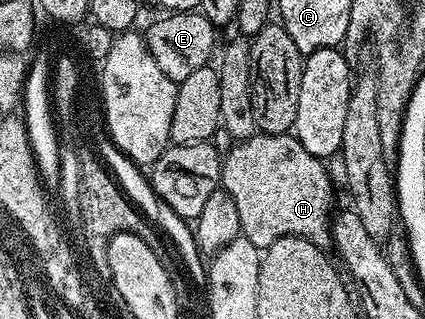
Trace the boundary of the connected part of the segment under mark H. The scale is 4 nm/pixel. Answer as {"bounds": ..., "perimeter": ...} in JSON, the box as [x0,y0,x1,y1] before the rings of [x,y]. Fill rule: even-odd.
{"bounds":[220,133,333,249],"perimeter":[[[257,133],[249,139],[237,142],[220,164],[220,182],[222,189],[234,197],[234,205],[238,205],[238,221],[240,234],[249,239],[258,248],[265,248],[283,235],[297,235],[309,239],[321,249],[333,246],[332,239],[332,179],[328,176],[325,160],[314,153],[306,153],[296,140],[295,134],[266,135]]]}

